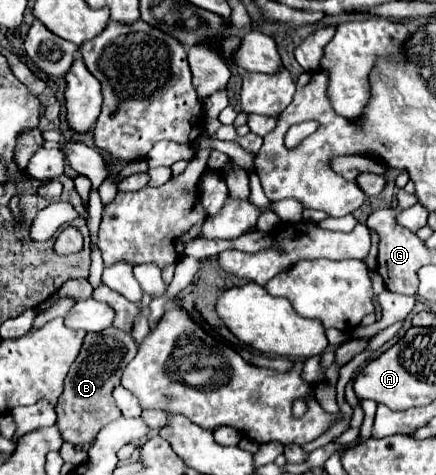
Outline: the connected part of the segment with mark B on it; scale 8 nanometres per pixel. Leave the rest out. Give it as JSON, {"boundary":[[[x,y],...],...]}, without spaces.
{"boundary":[[[109,327],[99,333],[89,333],[85,337],[83,349],[65,377],[65,391],[57,401],[57,425],[65,441],[73,445],[93,443],[95,435],[107,423],[121,417],[121,411],[115,405],[111,393],[119,385],[123,369],[135,355],[137,355],[137,343],[131,337],[131,331]]]}

